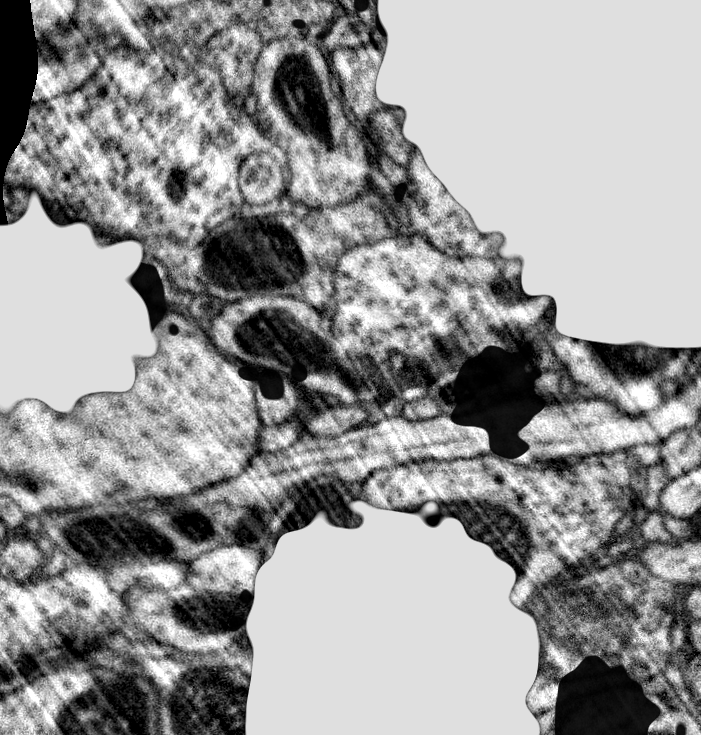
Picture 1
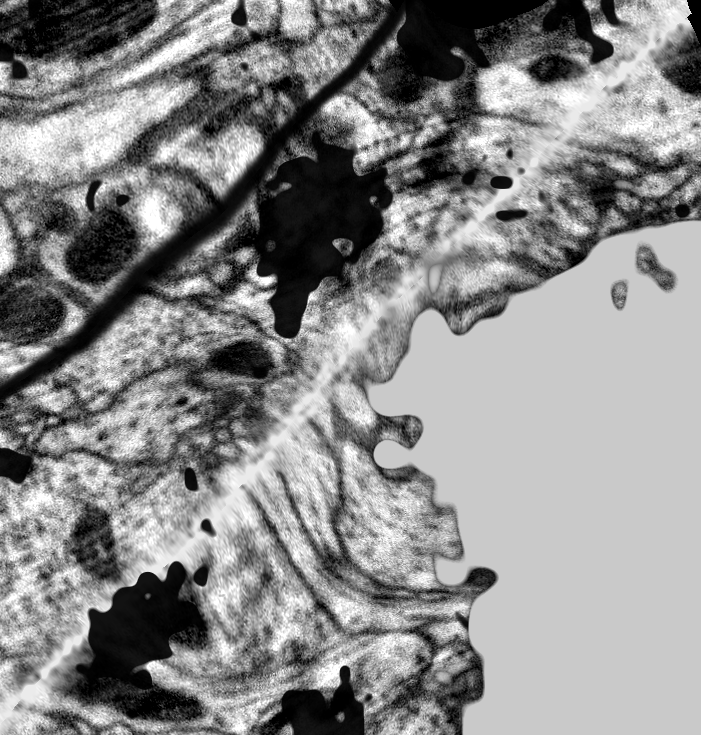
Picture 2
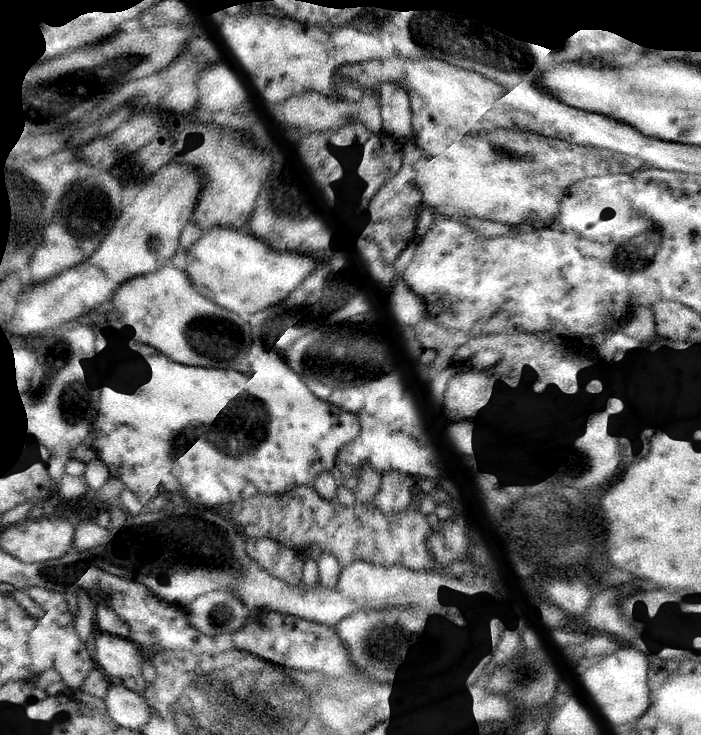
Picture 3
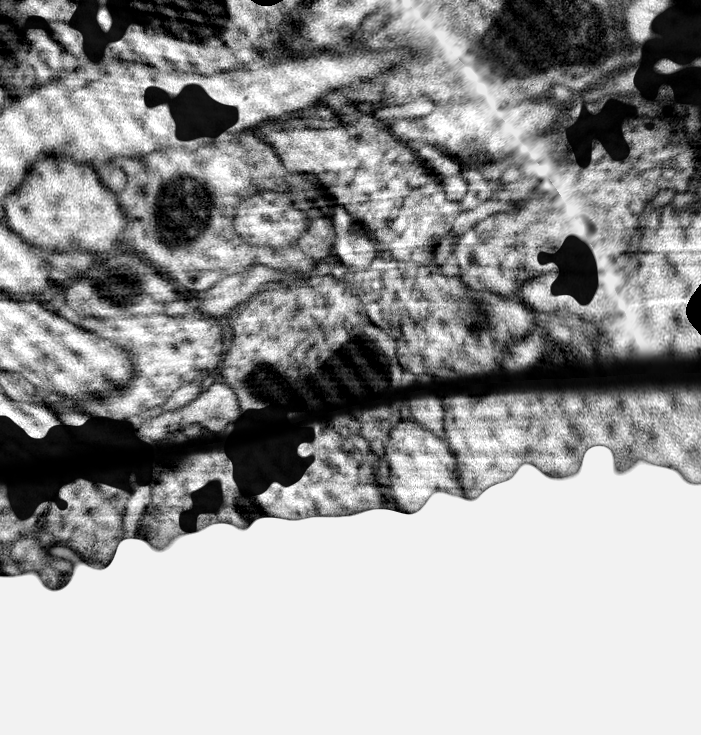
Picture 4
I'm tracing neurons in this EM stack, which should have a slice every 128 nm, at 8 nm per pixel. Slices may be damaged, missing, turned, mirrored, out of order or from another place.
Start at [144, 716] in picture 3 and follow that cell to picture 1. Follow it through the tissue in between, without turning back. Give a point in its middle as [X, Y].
[698, 603]

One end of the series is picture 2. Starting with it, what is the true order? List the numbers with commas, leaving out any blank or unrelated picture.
2, 4, 1, 3

